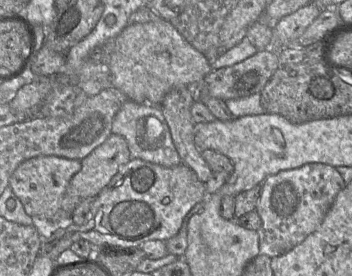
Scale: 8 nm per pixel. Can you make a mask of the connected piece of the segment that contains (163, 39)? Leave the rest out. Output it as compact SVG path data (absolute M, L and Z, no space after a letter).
M169 20L127 25L116 37L108 64L111 86L136 103L161 106L166 94L178 86L195 87L212 71L208 59L196 50Z

